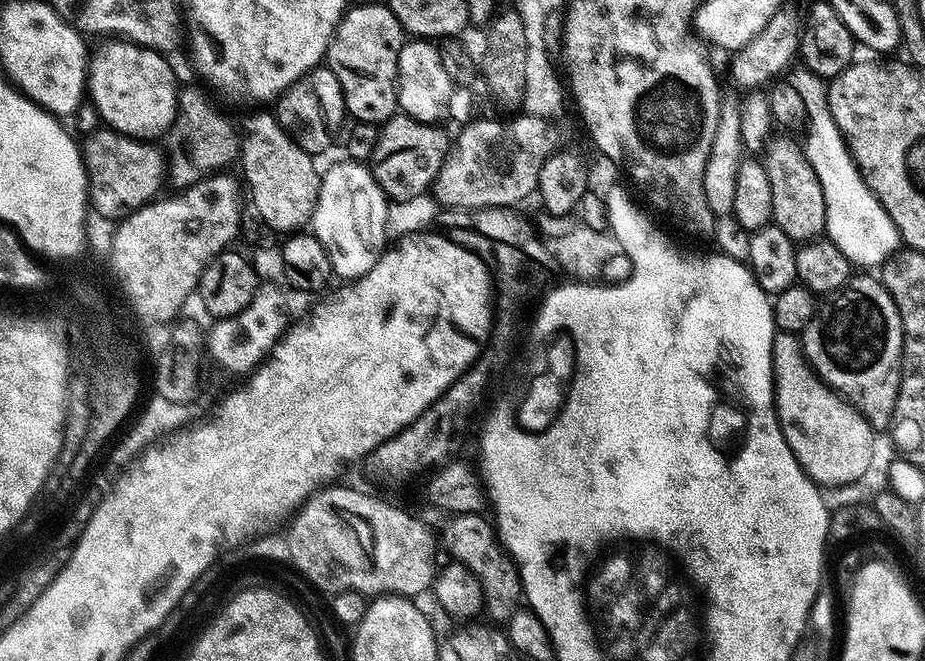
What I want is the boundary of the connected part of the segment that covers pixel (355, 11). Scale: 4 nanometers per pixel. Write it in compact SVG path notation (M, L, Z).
M387 3L360 4L349 7L336 27L332 41L328 44L326 60L336 60L340 64L356 68L356 74L366 80L376 80L384 90L396 90L398 54L406 43L404 27L389 10Z

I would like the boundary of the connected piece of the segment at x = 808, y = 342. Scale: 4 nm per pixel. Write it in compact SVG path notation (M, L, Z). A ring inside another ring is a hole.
M856 274L839 292L829 295L819 305L806 330L802 334L804 357L817 376L848 403L854 405L870 422L873 430L887 429L892 423L896 399L900 389L900 370L904 362L904 327L894 306L894 298L872 274Z

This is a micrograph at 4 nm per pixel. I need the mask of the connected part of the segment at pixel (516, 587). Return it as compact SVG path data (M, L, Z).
M461 512L447 517L444 529L438 532L438 540L449 552L451 559L457 564L466 566L470 574L478 580L484 595L483 611L488 612L492 620L506 622L516 609L521 607L522 593L520 591L520 575L516 570L516 564L504 550L504 545L500 543L495 529L491 523L483 520L483 515L475 512Z

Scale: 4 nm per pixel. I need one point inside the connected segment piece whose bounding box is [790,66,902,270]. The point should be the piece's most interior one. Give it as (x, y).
(856, 222)

